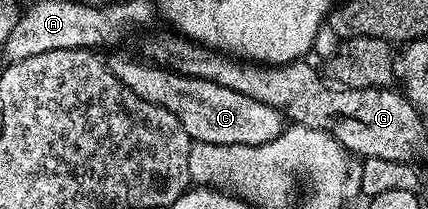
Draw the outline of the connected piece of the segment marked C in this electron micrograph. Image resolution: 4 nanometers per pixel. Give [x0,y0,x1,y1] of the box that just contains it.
[108,54,284,146]

